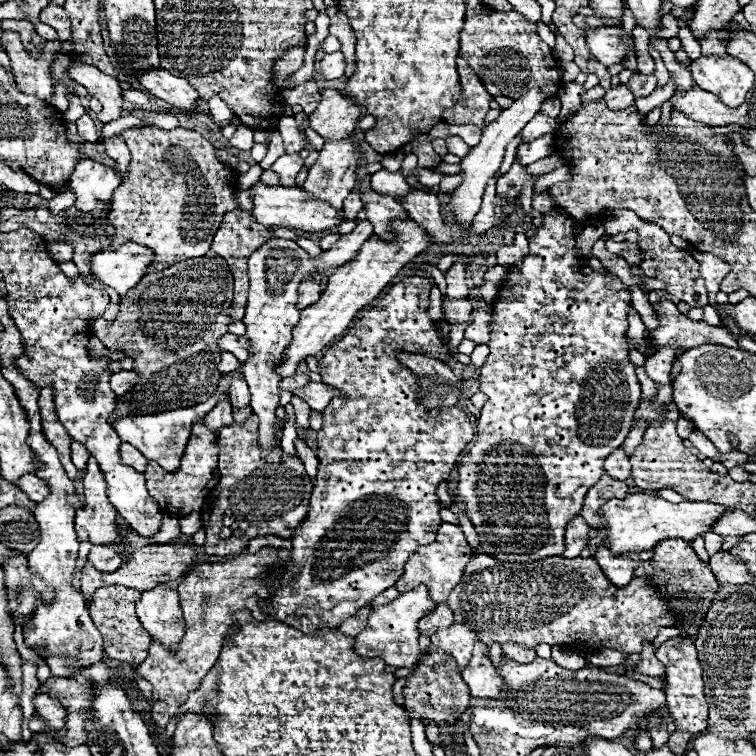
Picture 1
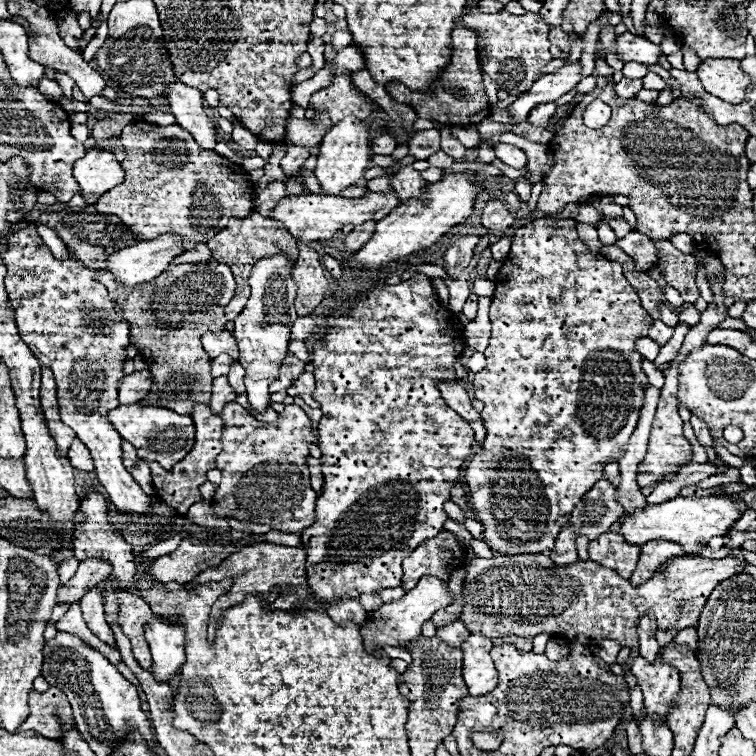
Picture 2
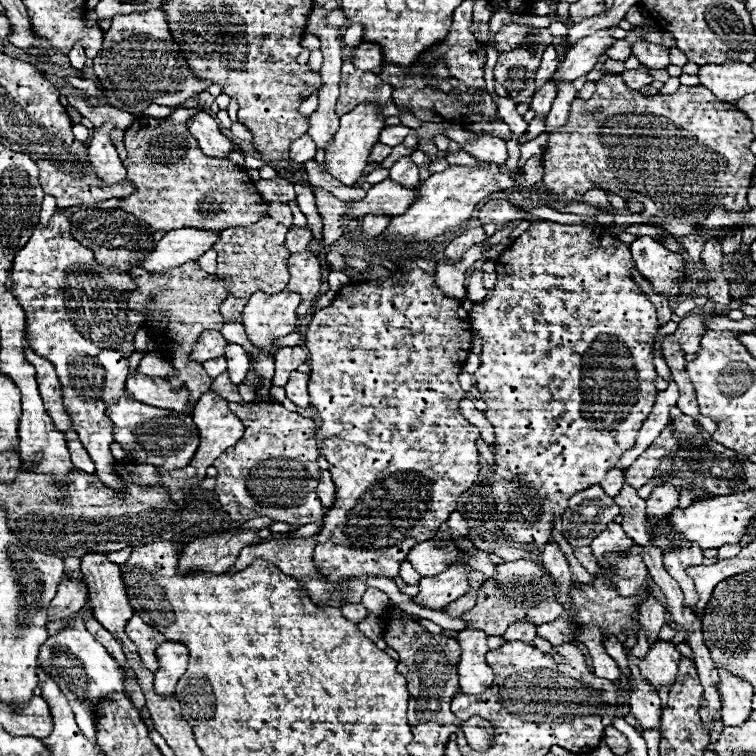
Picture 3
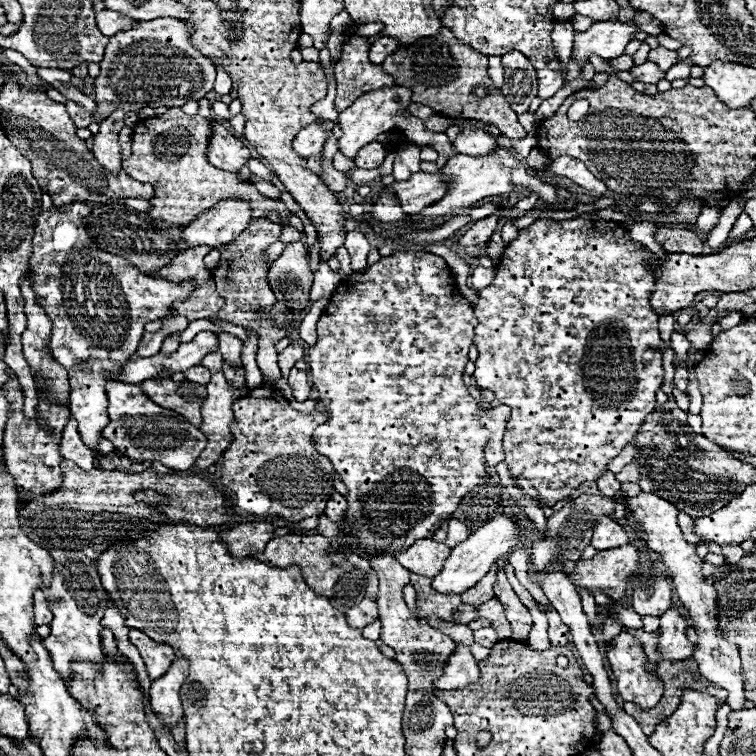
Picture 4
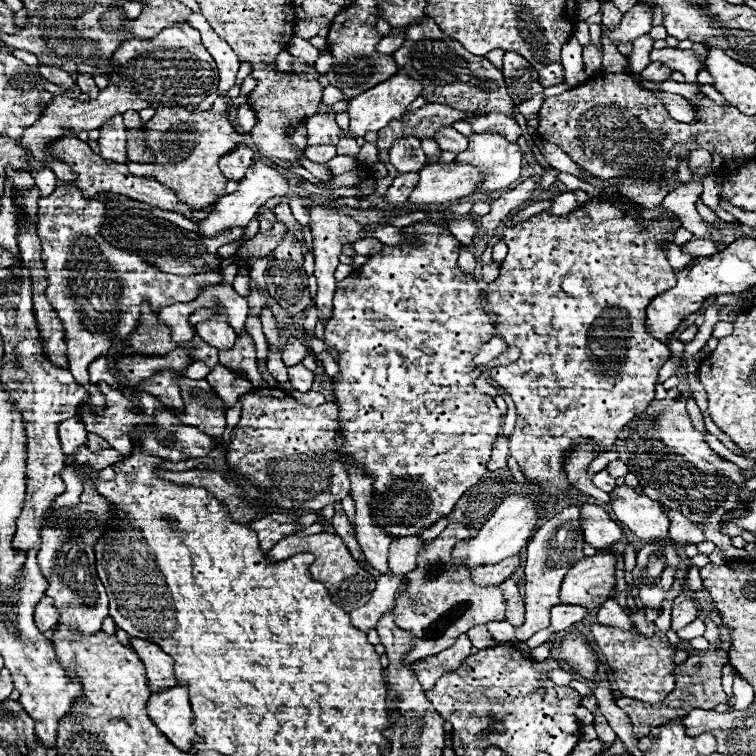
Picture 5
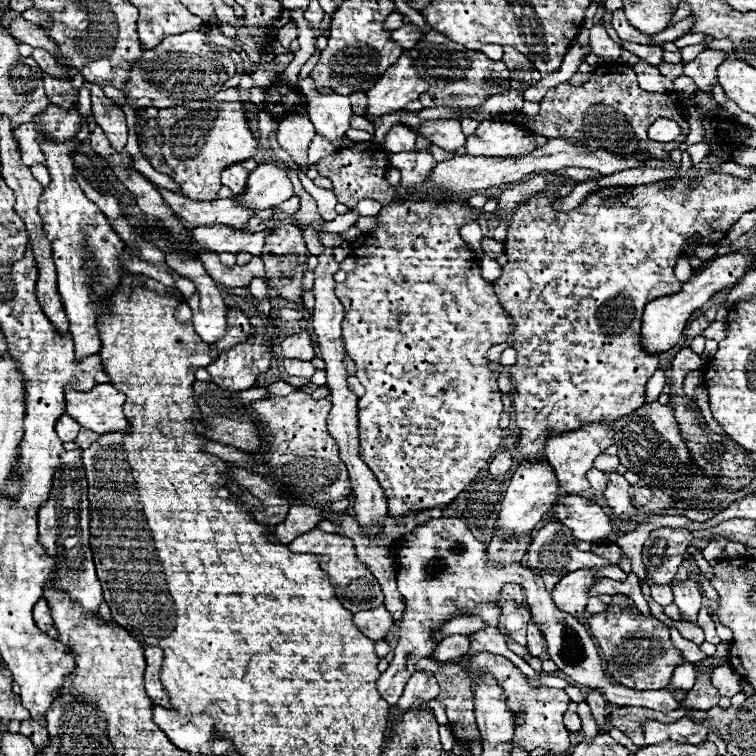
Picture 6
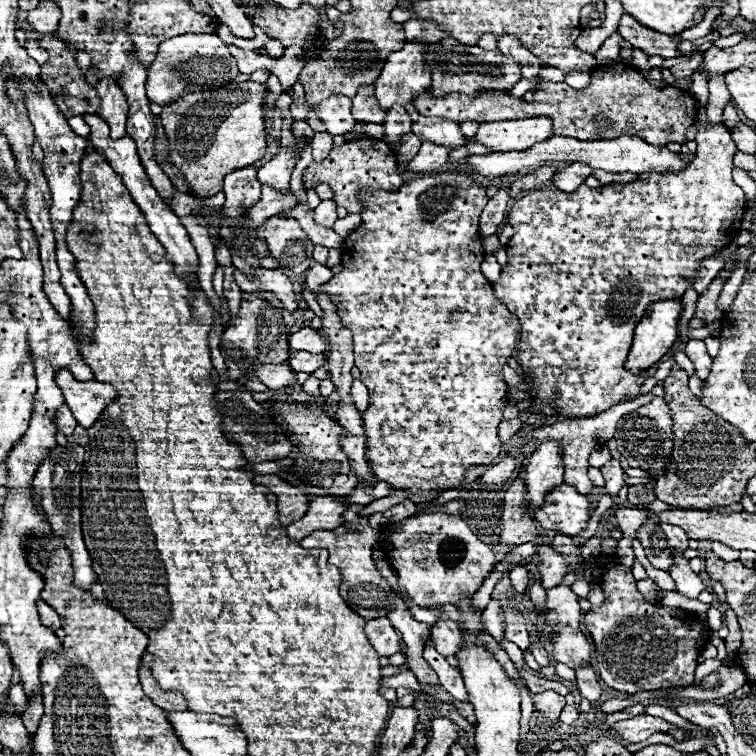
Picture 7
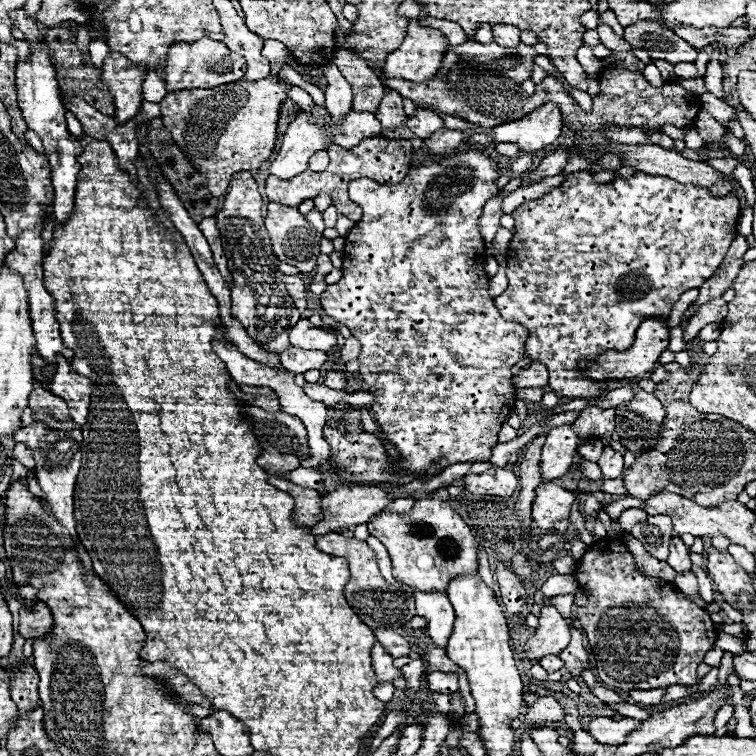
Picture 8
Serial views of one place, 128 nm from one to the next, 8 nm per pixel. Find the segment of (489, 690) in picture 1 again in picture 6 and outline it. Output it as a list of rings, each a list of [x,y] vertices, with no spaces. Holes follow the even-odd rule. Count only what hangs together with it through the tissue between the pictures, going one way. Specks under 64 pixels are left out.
[[[454,634],[440,642],[440,646],[434,650],[432,660],[434,662],[452,662],[452,660],[458,660],[460,656],[464,656],[468,652],[468,648],[470,648],[468,636]],[[416,670],[408,682],[406,682],[406,688],[404,688],[404,694],[400,696],[398,700],[398,708],[400,710],[408,710],[412,708],[416,702],[420,700],[432,700],[436,698],[438,694],[438,684],[434,680],[434,674],[432,672],[424,672],[424,670]]]

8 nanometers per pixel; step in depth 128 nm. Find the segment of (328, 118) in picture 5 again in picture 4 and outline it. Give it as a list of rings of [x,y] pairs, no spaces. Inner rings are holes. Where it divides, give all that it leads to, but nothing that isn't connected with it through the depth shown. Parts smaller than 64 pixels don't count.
[[[326,122],[326,124],[310,124],[308,128],[304,128],[300,134],[296,134],[296,140],[292,142],[292,148],[296,154],[308,158],[308,156],[314,156],[322,150],[324,146],[324,140],[328,138],[328,132],[332,130],[334,122]]]

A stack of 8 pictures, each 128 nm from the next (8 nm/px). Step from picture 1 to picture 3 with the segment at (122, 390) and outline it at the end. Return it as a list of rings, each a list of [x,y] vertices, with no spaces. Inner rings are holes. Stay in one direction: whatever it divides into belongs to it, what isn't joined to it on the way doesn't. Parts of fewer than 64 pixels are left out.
[[[134,372],[128,376],[126,394],[136,402],[144,402],[144,404],[174,410],[174,412],[184,412],[186,400],[188,400],[186,390],[172,392],[170,384],[164,378],[146,376],[140,372]]]

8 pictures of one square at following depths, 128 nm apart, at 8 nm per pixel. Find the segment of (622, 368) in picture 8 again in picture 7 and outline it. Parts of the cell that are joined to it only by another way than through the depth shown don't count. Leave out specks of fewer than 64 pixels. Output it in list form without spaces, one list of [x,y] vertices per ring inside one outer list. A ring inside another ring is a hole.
[[[660,300],[648,306],[648,312],[634,330],[634,344],[626,360],[630,372],[640,372],[656,364],[678,338],[678,318],[682,300]]]

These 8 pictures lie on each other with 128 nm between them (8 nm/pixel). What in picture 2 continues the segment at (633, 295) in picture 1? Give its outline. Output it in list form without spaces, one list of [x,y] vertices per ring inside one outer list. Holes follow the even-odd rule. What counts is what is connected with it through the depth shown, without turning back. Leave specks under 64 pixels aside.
[[[652,320],[650,328],[648,328],[648,336],[650,336],[654,342],[658,342],[658,344],[662,346],[662,344],[666,344],[666,340],[670,340],[672,328],[666,326],[666,324],[662,324],[660,320]]]

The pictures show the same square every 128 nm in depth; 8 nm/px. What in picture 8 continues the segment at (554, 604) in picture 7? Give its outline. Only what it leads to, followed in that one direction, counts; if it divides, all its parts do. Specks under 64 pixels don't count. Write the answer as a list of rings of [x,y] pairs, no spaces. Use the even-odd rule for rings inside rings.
[[[552,598],[544,604],[540,616],[538,616],[538,628],[534,636],[526,642],[524,650],[532,662],[538,662],[540,658],[548,654],[560,654],[568,642],[570,642],[570,632],[572,624],[568,618],[564,618],[556,606],[552,604]]]

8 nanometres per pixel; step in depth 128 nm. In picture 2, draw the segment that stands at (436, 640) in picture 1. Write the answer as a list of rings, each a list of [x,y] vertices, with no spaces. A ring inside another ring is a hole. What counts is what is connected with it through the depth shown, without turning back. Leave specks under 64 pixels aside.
[[[458,620],[452,624],[443,626],[442,629],[441,627],[437,628],[436,636],[442,642],[446,642],[448,646],[452,646],[452,648],[462,648],[462,644],[470,636],[470,632],[468,632],[468,628],[465,627],[463,622]]]

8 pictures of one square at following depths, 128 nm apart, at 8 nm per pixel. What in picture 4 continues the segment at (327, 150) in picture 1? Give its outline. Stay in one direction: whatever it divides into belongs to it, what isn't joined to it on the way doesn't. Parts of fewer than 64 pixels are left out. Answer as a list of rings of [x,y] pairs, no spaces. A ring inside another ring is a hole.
[[[390,86],[390,88],[382,88],[382,90],[374,90],[374,92],[366,92],[364,96],[360,96],[358,100],[354,100],[354,104],[350,108],[346,108],[344,112],[338,114],[338,126],[342,128],[342,136],[338,140],[340,144],[340,152],[346,158],[356,158],[358,150],[370,142],[376,140],[378,134],[394,130],[394,128],[402,128],[402,132],[412,140],[418,142],[420,146],[432,146],[440,156],[444,158],[452,158],[458,152],[452,148],[450,140],[446,138],[446,134],[434,134],[428,132],[422,124],[422,120],[408,116],[406,114],[406,106],[410,104],[410,96],[412,92],[408,92],[408,88],[398,88],[398,86]]]

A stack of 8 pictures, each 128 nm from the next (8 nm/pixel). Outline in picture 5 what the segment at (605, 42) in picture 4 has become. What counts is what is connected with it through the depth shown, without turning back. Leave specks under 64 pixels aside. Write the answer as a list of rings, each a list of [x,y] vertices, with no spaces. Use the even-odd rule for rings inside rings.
[[[636,4],[624,14],[620,24],[612,30],[606,30],[612,42],[634,42],[638,36],[648,34],[652,28],[652,6]]]

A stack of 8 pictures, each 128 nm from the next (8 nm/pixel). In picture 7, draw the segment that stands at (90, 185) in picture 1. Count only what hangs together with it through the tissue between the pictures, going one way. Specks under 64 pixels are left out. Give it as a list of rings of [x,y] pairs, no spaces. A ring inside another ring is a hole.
[[[102,78],[96,84],[100,96],[98,116],[110,126],[110,138],[118,140],[126,134],[126,118],[128,118],[128,102],[124,92],[118,88],[116,78]]]

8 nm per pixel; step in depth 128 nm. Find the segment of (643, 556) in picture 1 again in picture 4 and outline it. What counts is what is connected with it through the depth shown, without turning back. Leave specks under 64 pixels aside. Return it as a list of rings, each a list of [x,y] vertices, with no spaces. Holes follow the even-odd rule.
[[[600,516],[598,524],[594,528],[594,536],[592,536],[592,546],[596,550],[610,550],[610,548],[618,548],[628,544],[628,532],[616,524],[610,516]]]

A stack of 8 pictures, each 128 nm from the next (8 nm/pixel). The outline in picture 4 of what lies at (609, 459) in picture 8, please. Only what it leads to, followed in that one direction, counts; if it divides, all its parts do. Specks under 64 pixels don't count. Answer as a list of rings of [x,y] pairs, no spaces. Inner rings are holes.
[[[640,492],[638,496],[628,498],[628,510],[632,512],[632,516],[640,524],[640,528],[646,532],[644,538],[646,538],[648,548],[662,556],[662,562],[672,576],[672,584],[676,588],[678,600],[682,602],[682,608],[686,610],[686,618],[690,620],[690,624],[694,626],[694,630],[698,634],[698,644],[694,646],[692,658],[698,662],[700,674],[704,678],[708,678],[708,682],[728,690],[726,704],[730,704],[732,710],[736,710],[736,712],[744,710],[746,682],[744,682],[744,674],[742,674],[738,648],[734,644],[722,640],[722,636],[720,636],[722,630],[716,620],[716,590],[714,590],[714,586],[704,582],[704,576],[702,576],[704,560],[696,554],[696,544],[686,542],[682,536],[682,530],[676,520],[678,518],[676,506],[656,494]]]

